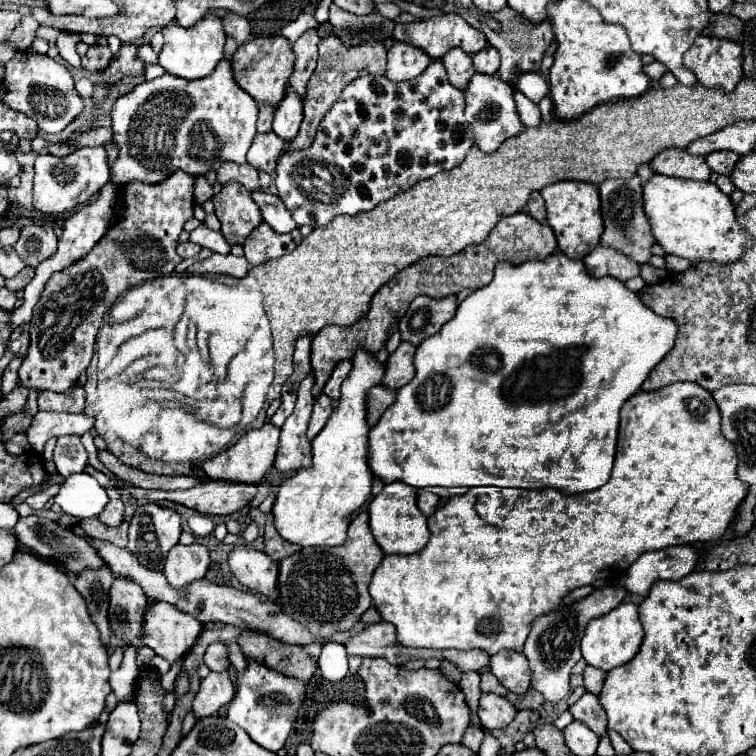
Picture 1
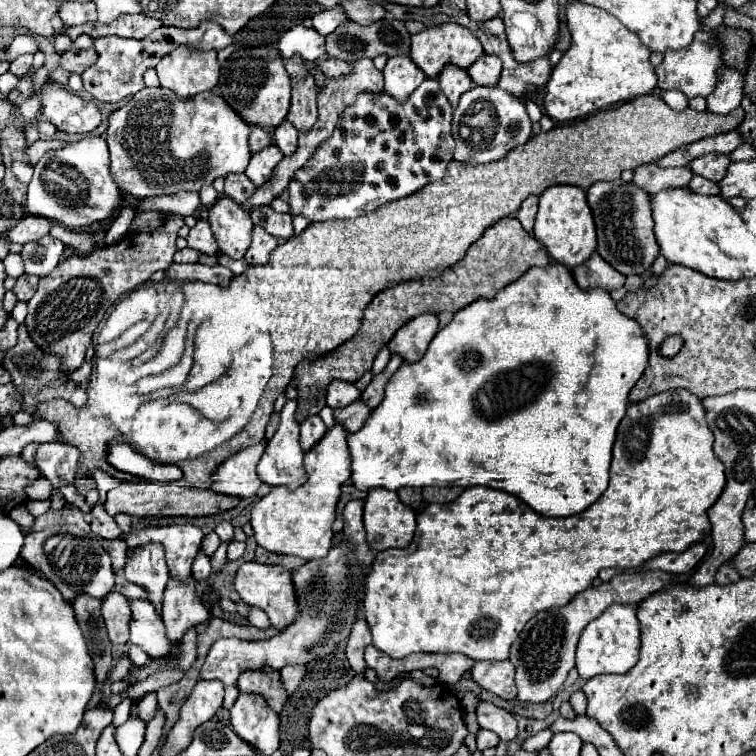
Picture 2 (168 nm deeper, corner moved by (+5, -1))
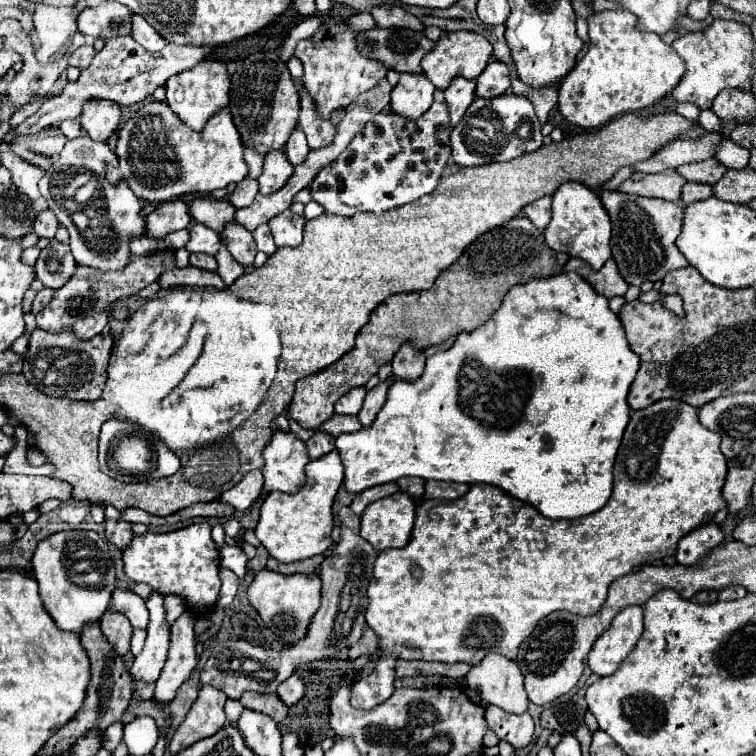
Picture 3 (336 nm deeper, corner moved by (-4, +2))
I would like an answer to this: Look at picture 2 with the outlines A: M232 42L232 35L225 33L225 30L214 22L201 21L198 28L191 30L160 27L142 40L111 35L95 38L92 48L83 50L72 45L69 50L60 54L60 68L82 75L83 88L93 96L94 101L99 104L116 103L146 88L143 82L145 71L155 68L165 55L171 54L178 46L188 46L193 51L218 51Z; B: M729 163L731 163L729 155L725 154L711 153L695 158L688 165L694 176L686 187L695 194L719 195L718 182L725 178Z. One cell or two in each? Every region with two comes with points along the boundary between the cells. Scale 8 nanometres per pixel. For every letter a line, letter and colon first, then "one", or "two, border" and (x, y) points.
A: two, border (92, 47), (97, 57), (82, 75)
B: two, border (694, 175), (697, 174), (717, 183)

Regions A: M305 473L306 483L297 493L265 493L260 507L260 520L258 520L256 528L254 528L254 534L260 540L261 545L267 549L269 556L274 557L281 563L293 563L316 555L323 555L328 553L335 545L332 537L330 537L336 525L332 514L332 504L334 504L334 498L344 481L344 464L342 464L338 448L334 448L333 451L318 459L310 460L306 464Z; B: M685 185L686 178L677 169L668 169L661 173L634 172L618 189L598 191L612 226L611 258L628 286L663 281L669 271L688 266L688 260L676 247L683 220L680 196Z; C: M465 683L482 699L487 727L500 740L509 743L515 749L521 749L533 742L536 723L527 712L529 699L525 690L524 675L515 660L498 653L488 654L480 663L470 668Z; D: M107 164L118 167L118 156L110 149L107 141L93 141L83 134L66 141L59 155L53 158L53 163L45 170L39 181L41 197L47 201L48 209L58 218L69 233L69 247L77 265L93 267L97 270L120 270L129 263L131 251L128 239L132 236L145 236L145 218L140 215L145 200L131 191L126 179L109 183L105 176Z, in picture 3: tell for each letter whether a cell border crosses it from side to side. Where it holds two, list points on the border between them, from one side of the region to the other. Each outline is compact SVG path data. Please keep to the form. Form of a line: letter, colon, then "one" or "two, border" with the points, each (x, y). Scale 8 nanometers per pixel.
A: one
B: two, border (617, 190), (642, 196), (679, 201)
C: two, border (484, 705), (495, 704), (510, 712), (526, 712)
D: one

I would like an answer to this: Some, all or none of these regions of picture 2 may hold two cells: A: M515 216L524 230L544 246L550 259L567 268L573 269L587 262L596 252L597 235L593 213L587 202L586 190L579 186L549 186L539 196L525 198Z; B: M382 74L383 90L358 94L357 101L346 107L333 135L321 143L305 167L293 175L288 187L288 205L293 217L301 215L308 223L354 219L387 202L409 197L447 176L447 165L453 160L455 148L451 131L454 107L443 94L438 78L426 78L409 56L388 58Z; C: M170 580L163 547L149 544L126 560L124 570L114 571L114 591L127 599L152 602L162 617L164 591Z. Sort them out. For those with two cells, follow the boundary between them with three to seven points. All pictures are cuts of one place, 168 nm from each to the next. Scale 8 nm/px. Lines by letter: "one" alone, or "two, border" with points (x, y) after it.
A: two, border (539, 196), (535, 215), (532, 233)
B: two, border (426, 78), (403, 102), (399, 102), (381, 91)
C: two, border (124, 570), (123, 574), (127, 579), (143, 588), (147, 594), (146, 598)

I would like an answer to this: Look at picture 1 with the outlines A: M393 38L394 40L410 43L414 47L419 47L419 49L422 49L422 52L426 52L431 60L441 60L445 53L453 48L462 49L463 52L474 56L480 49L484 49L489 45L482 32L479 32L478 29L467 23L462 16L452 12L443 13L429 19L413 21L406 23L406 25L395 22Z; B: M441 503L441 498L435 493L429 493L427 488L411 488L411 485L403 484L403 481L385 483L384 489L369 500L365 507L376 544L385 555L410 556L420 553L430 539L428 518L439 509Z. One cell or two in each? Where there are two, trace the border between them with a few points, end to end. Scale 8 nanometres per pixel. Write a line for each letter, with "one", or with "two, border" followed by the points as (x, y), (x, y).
A: one
B: two, border (419, 490), (417, 492), (417, 506), (428, 517)

